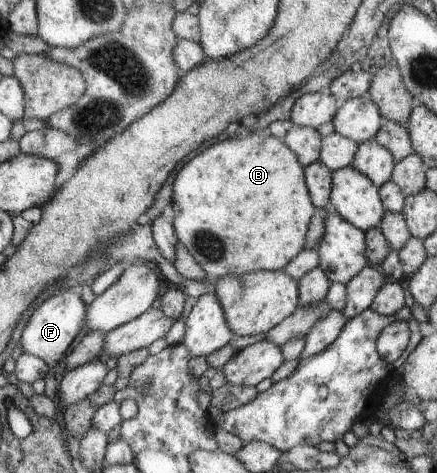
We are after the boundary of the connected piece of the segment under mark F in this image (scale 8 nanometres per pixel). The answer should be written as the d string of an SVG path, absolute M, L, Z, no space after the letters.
M59 290L31 314L29 322L22 330L21 350L43 359L49 370L57 366L67 355L69 346L77 338L81 328L85 326L86 310L86 304L83 303L79 291Z

